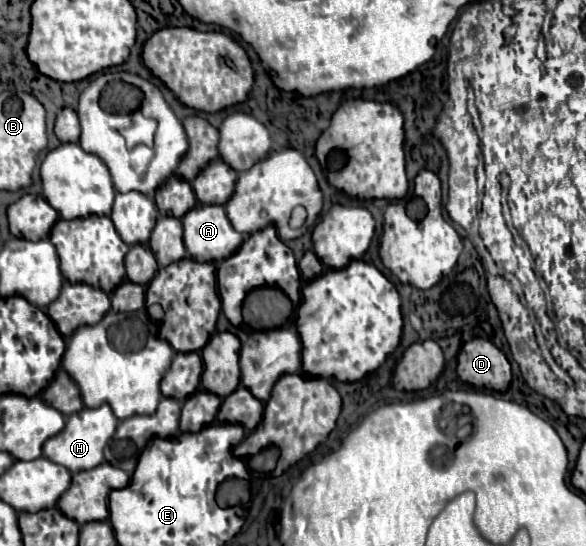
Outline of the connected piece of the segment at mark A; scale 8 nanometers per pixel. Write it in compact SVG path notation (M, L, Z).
M196 205L196 209L188 213L188 217L182 217L182 225L184 225L184 245L194 261L220 263L230 255L234 255L244 241L242 233L236 233L236 229L232 229L232 223L228 221L228 215L222 205Z

